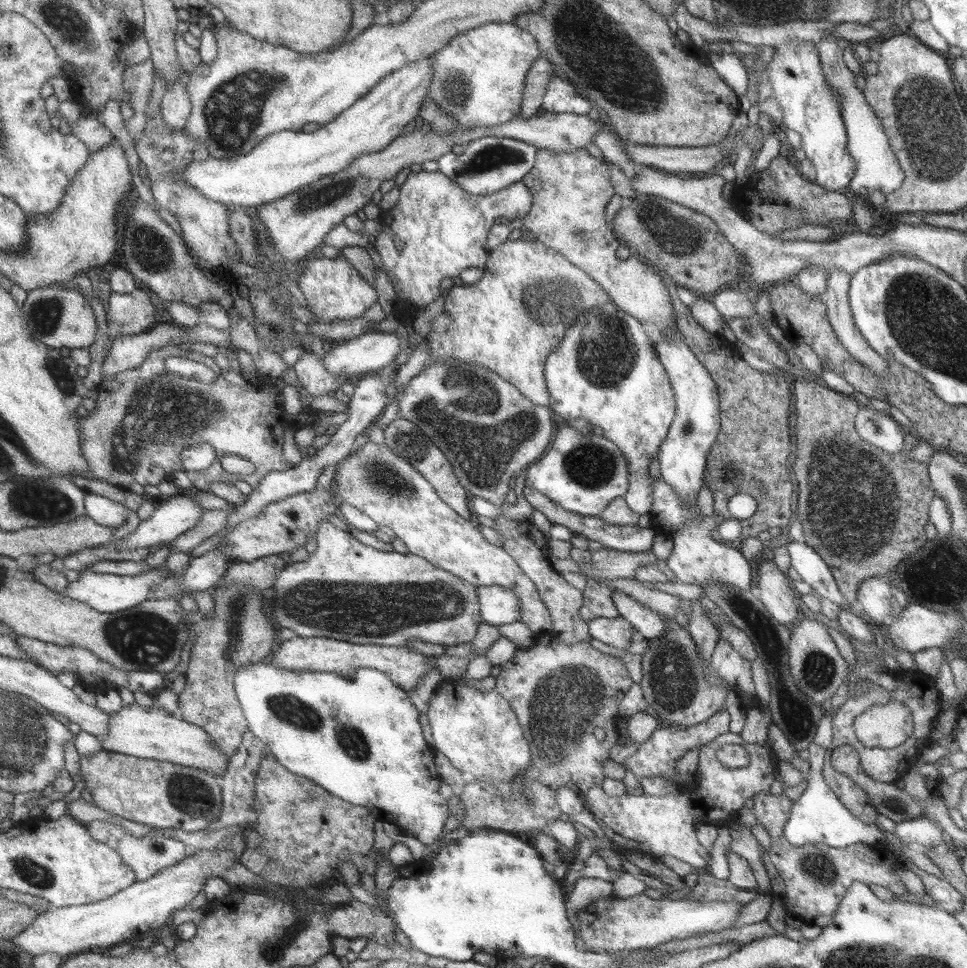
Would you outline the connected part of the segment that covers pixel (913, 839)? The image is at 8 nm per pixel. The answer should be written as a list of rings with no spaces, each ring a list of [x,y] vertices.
[[[927,817],[906,820],[896,824],[894,832],[900,841],[907,846],[911,843],[918,843],[924,847],[935,848],[947,842],[947,837]]]

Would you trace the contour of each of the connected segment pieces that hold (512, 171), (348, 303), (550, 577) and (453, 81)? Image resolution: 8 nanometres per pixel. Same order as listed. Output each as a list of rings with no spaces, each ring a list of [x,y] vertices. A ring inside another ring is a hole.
[[[484,136],[470,140],[463,154],[447,152],[438,158],[438,171],[455,180],[466,192],[473,195],[489,195],[522,180],[534,166],[537,148],[512,138]]]
[[[340,252],[338,258],[314,258],[302,264],[300,273],[295,280],[298,282],[310,311],[316,315],[320,322],[339,322],[339,320],[358,319],[368,311],[368,308],[377,301],[377,290],[367,279],[348,261],[348,258]]]
[[[504,516],[492,518],[494,521],[494,530],[504,538],[502,548],[511,553],[531,580],[535,582],[536,589],[550,610],[552,628],[551,632],[556,634],[560,640],[567,641],[568,644],[576,642],[589,642],[592,640],[588,623],[580,617],[579,608],[584,604],[583,592],[568,584],[561,574],[556,574],[552,566],[546,562],[546,540],[542,530],[538,530],[531,522],[531,518],[524,520],[512,520]]]
[[[489,22],[462,32],[436,53],[427,99],[458,119],[460,129],[496,127],[521,114],[526,73],[541,52],[539,40],[527,29],[505,22]]]

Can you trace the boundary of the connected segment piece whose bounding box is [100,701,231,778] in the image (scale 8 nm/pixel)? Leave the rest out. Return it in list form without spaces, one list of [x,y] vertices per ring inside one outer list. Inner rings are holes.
[[[134,701],[130,705],[123,705],[122,709],[110,713],[109,716],[108,733],[100,738],[104,750],[144,759],[161,760],[183,767],[199,768],[220,778],[224,771],[228,770],[231,760],[206,729],[182,720],[162,707],[152,706],[145,709]]]

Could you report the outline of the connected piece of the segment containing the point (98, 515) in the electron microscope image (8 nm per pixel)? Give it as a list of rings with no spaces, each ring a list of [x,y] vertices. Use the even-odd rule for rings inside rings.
[[[87,493],[85,498],[86,515],[104,526],[120,527],[128,522],[128,513],[123,504],[105,496]]]

